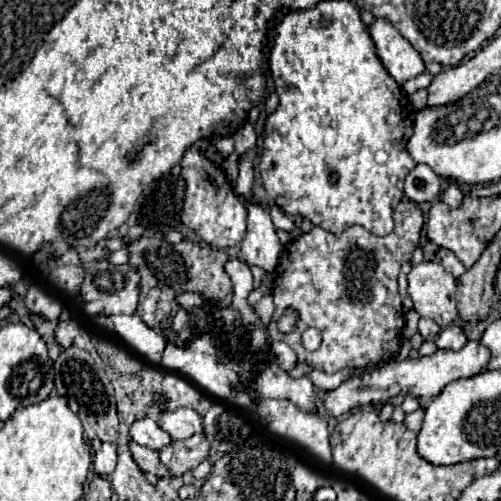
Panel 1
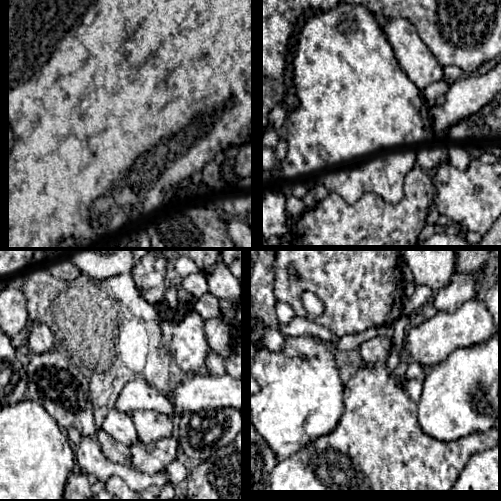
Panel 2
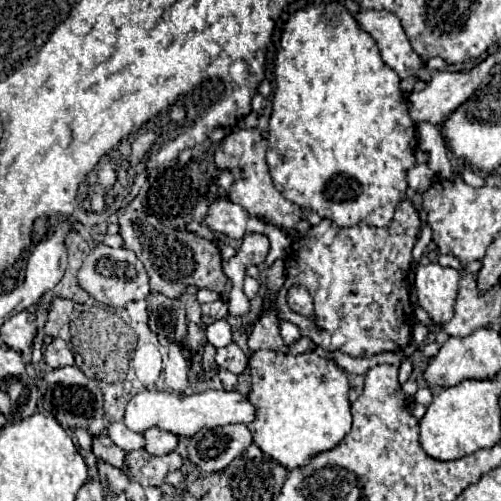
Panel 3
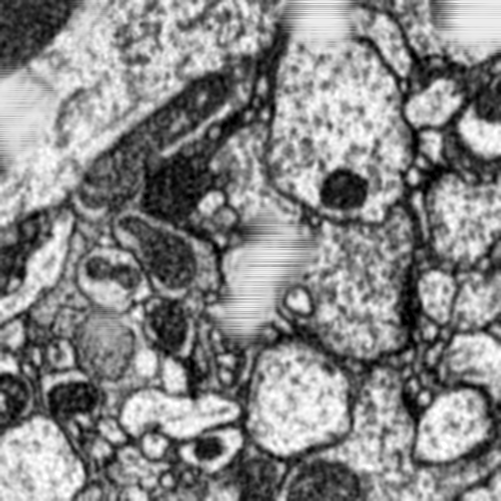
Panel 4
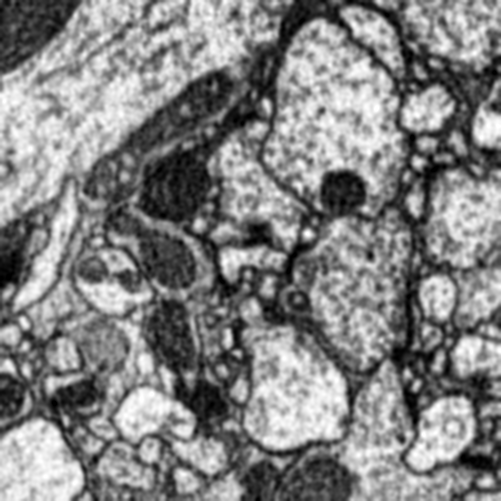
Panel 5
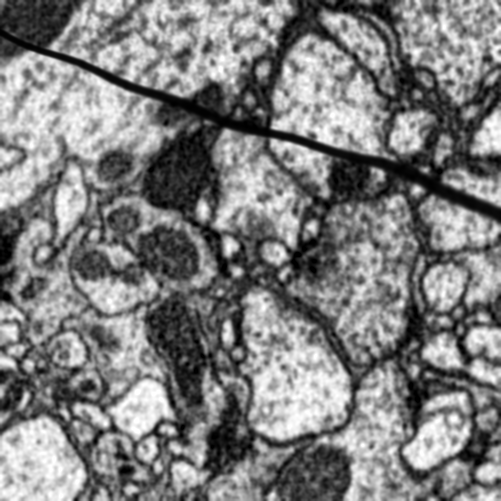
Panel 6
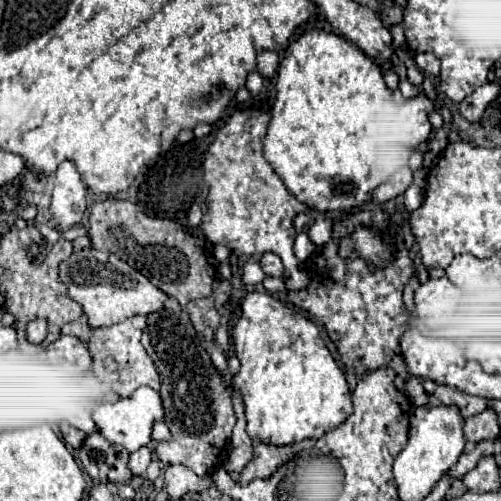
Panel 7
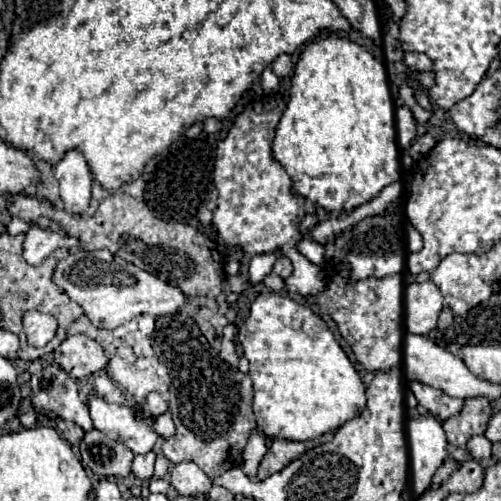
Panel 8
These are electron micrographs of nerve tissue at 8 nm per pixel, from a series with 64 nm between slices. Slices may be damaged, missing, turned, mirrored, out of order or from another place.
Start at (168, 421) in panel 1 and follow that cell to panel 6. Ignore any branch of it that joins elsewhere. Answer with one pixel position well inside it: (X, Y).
(147, 451)

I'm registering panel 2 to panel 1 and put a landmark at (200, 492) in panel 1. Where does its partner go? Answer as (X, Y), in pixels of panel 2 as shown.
(180, 494)

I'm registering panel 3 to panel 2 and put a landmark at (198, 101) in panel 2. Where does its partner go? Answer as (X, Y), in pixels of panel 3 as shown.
(184, 85)

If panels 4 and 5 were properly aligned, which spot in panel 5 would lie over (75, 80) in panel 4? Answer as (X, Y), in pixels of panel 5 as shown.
(75, 80)

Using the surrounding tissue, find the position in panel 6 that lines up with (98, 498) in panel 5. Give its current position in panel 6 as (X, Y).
(100, 493)

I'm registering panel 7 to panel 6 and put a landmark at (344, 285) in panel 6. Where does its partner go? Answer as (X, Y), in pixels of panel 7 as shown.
(340, 294)

